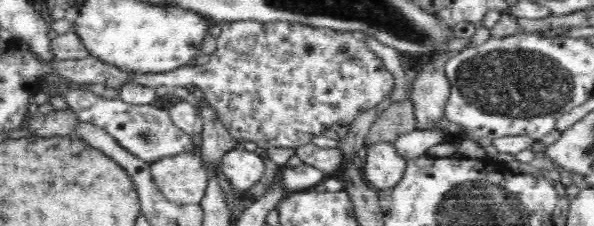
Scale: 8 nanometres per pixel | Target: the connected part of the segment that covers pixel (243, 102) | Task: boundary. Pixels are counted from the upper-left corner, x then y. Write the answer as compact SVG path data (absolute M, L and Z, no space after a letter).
M239 20L234 23L222 22L221 33L218 36L218 50L215 50L204 65L195 65L194 63L184 65L168 72L160 74L134 74L130 75L130 84L140 84L141 87L146 88L160 88L168 86L186 87L188 85L198 86L198 90L202 88L210 102L210 106L214 106L214 111L220 124L224 125L226 131L232 135L232 138L244 138L250 140L254 144L258 144L262 150L269 148L296 148L302 147L303 144L310 143L315 136L320 136L324 130L328 130L334 124L340 126L349 125L363 110L375 108L375 106L382 101L384 96L388 95L394 90L394 78L392 74L384 67L384 62L380 59L358 34L347 34L346 32L334 30L319 30L316 27L301 26L300 24L292 23L260 23L257 20Z

